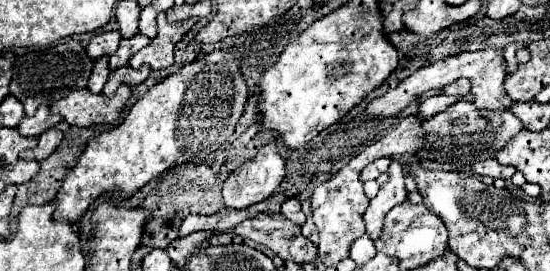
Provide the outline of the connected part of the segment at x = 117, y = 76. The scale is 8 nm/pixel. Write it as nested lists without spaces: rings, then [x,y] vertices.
[[[143,65],[141,69],[131,69],[131,67],[121,67],[121,69],[115,69],[115,71],[111,71],[111,75],[109,75],[109,81],[105,83],[105,87],[103,87],[103,93],[105,95],[113,95],[115,91],[117,91],[117,87],[119,85],[139,85],[139,83],[143,83],[147,77],[149,77],[149,73],[151,73],[151,67],[149,65]]]

